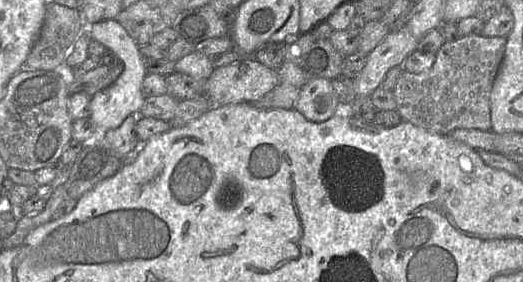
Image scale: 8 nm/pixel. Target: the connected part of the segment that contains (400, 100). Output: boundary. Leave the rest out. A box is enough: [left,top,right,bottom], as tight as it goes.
[393,35,507,134]

